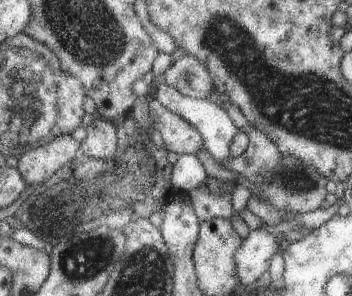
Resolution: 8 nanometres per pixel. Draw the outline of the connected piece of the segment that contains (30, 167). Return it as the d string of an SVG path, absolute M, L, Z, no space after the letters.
M61 135L47 144L21 153L16 169L27 185L46 181L60 166L75 158L78 142L71 135Z

